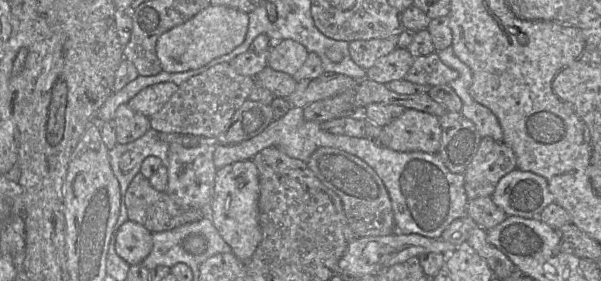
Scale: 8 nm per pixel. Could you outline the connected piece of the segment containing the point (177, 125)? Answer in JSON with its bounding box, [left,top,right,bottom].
[150,63,254,139]

